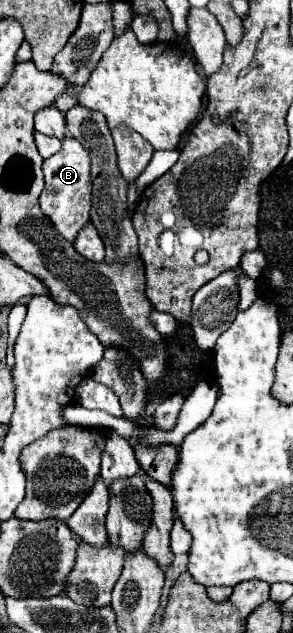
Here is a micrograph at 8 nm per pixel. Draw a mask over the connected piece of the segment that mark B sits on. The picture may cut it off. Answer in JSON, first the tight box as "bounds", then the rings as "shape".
{"bounds":[39,137,93,243],"shape":[[[65,137],[61,151],[55,153],[51,159],[43,161],[45,187],[39,197],[39,205],[41,205],[41,211],[51,219],[59,235],[69,243],[73,243],[79,231],[89,223],[91,187],[93,187],[89,163],[91,163],[89,151],[75,137]]]}

